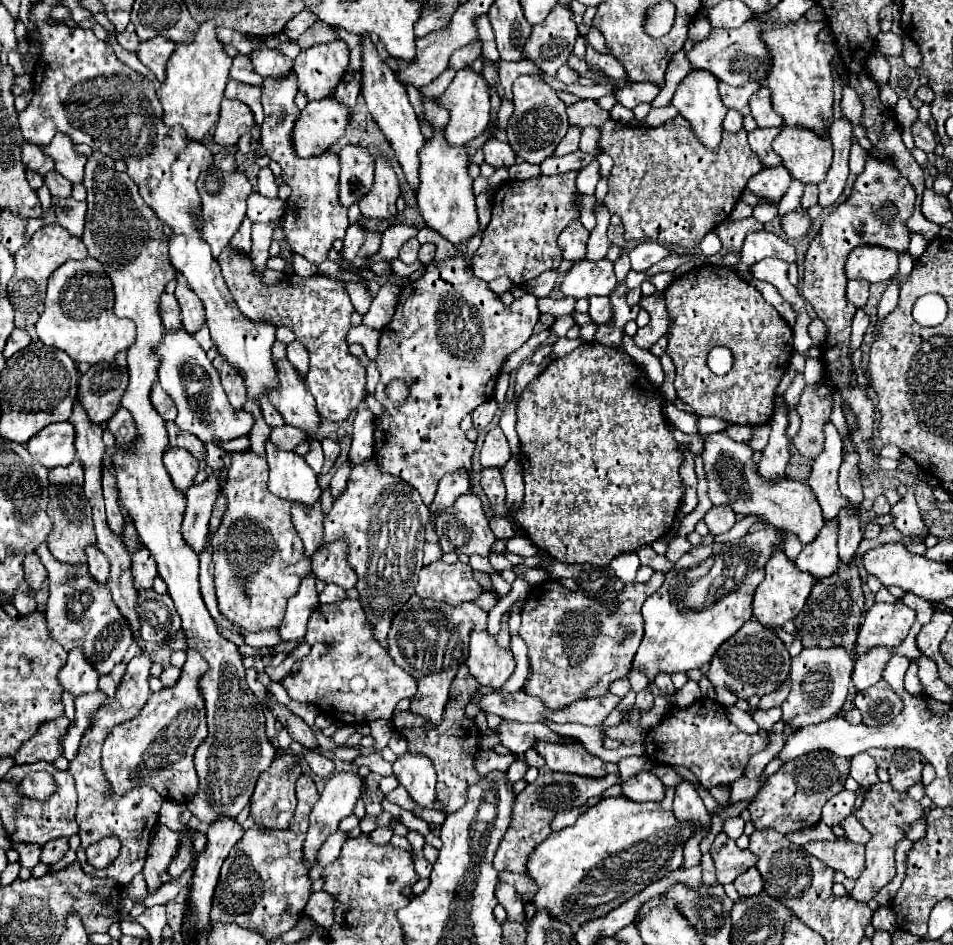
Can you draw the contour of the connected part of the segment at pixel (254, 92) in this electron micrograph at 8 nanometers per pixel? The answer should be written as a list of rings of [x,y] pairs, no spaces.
[[[229,80],[227,88],[225,88],[225,96],[247,104],[253,112],[255,124],[260,126],[263,123],[264,111],[261,106],[261,88],[259,86],[249,86],[249,84],[243,84],[237,80]]]

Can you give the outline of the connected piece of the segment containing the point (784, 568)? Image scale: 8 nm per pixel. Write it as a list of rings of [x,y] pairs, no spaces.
[[[775,552],[765,566],[765,580],[757,586],[757,592],[753,596],[753,620],[761,622],[765,628],[777,628],[787,620],[793,620],[805,606],[813,582],[815,578],[811,578],[807,572],[801,572],[793,562],[789,562],[785,552]]]

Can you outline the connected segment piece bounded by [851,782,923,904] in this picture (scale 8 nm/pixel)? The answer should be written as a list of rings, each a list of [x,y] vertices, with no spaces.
[[[883,782],[871,786],[863,796],[865,796],[863,804],[859,810],[855,810],[855,818],[871,832],[873,838],[865,844],[865,852],[867,852],[865,870],[855,880],[855,888],[851,890],[851,898],[867,904],[869,900],[873,900],[877,896],[877,892],[883,886],[887,886],[895,878],[895,844],[905,838],[903,828],[923,816],[923,808],[919,802],[911,800],[907,796],[907,792],[903,792],[903,794],[895,792],[891,788],[891,784],[883,784]]]

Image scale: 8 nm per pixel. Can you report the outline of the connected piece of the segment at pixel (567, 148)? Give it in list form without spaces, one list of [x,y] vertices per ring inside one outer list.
[[[571,126],[569,132],[565,134],[565,138],[559,142],[557,150],[555,150],[555,156],[563,156],[563,154],[569,154],[569,152],[575,152],[579,148],[579,138],[581,138],[581,128],[575,128]]]

